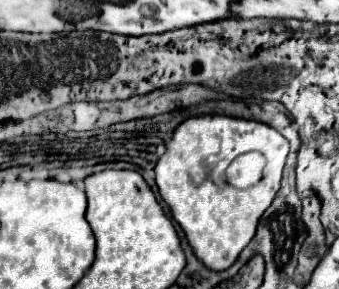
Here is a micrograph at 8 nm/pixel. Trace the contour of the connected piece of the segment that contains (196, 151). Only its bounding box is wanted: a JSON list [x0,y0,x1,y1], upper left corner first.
[154,114,288,272]

